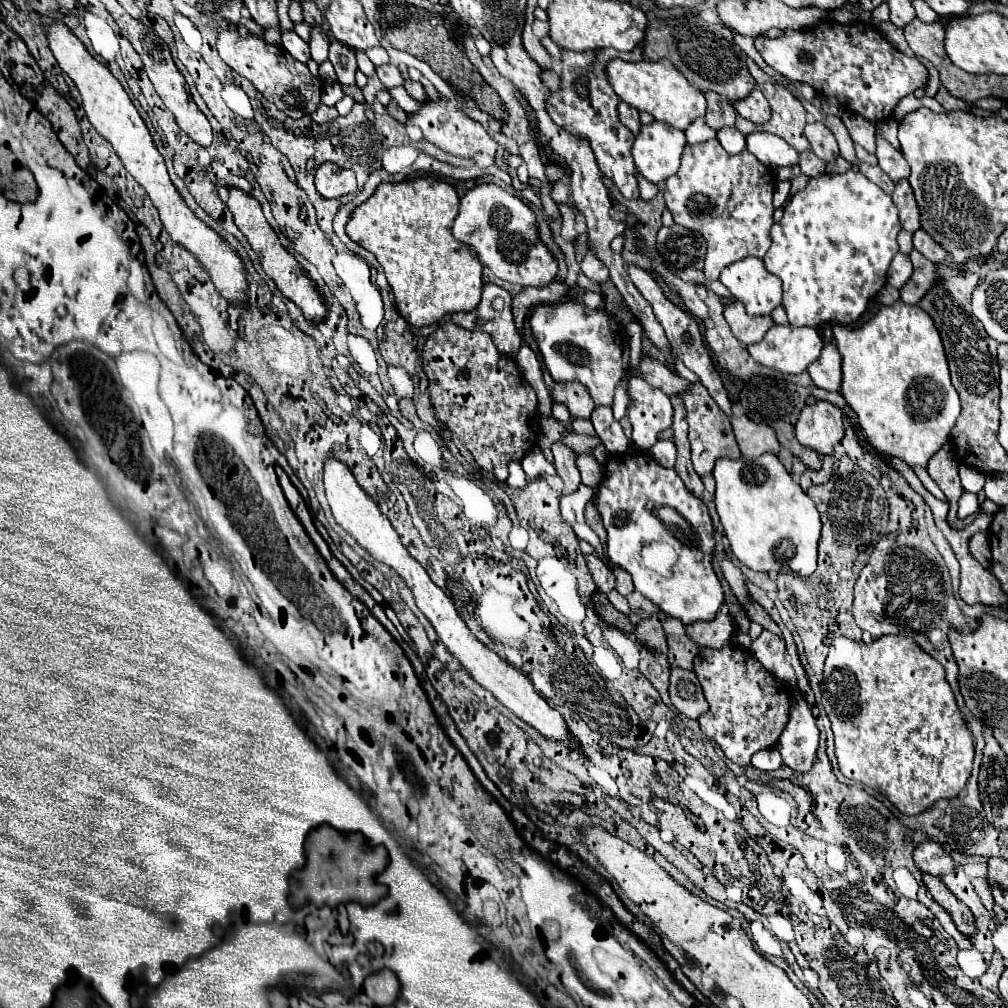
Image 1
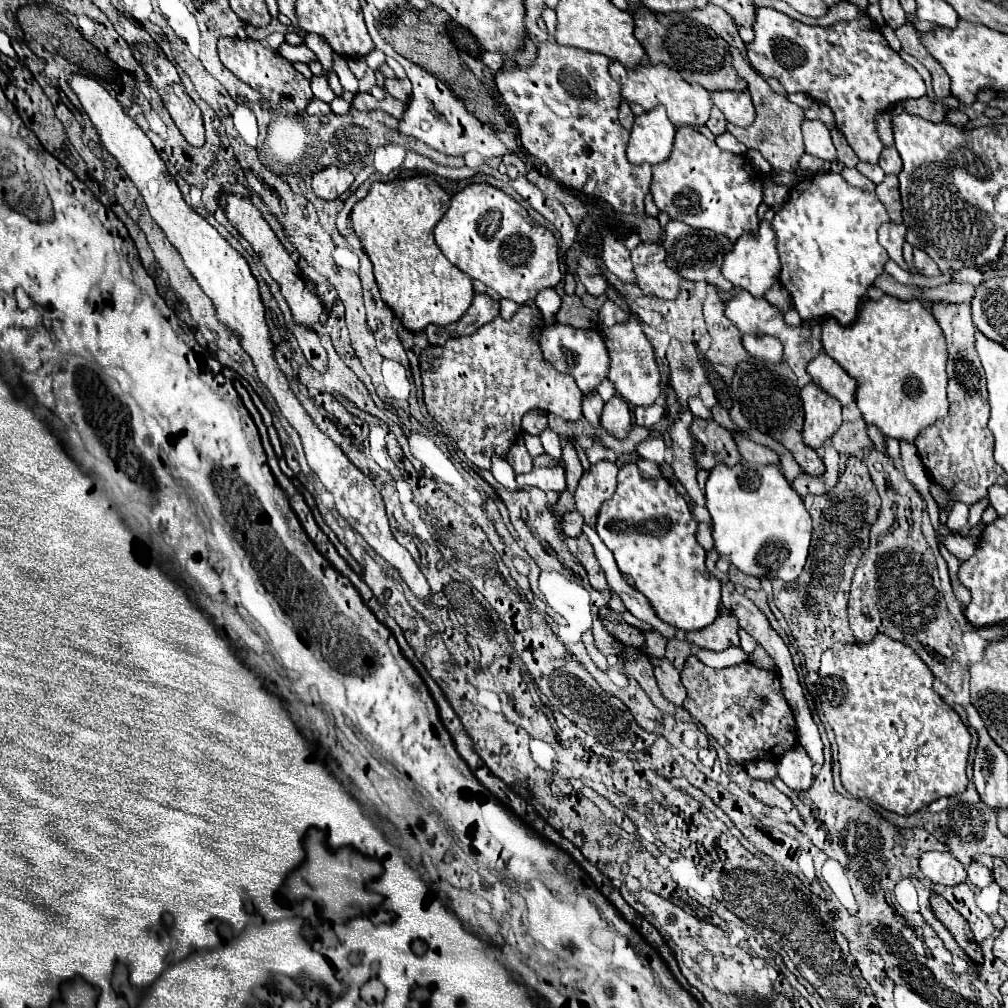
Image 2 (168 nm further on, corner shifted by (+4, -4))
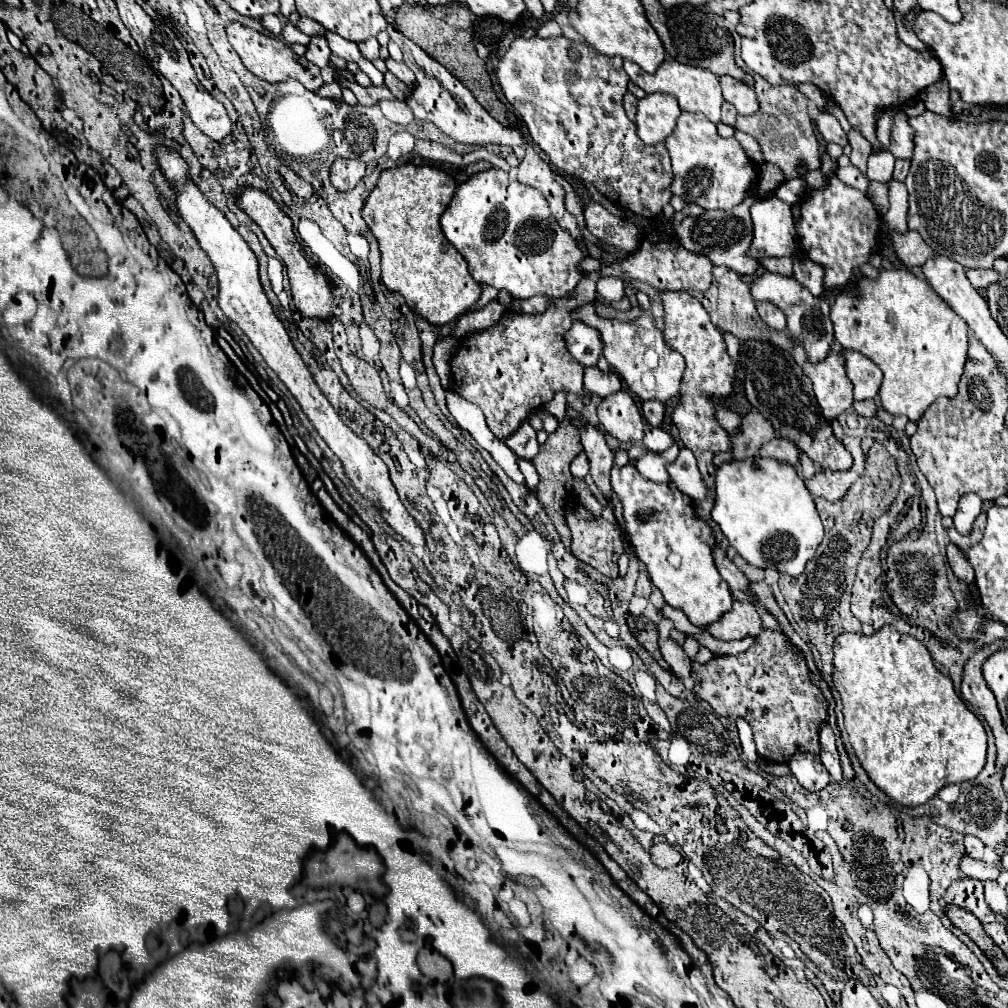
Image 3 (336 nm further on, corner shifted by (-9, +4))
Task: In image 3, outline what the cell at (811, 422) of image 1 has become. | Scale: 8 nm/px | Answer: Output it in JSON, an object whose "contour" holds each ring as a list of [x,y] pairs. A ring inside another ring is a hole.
{"contour":[[[830,352],[820,364],[804,364],[804,374],[814,384],[816,400],[828,422],[836,420],[842,412],[850,410],[854,404],[852,382],[844,370],[844,358]]]}

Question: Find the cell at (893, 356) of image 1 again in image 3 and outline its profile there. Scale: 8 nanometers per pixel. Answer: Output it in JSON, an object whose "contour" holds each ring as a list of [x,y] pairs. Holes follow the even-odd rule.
{"contour":[[[882,270],[876,280],[862,278],[852,288],[840,292],[830,310],[834,336],[842,348],[862,352],[882,370],[884,380],[878,392],[880,406],[892,416],[908,416],[910,422],[918,422],[932,402],[940,396],[954,398],[958,394],[958,382],[966,362],[968,326],[966,322],[930,288],[926,280],[916,278],[908,270]]]}

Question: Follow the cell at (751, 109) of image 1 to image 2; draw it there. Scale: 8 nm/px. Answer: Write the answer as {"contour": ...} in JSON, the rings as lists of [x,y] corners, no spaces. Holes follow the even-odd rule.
{"contour":[[[715,90],[711,92],[711,102],[725,114],[727,122],[735,126],[747,128],[755,120],[755,108],[747,90],[743,92]]]}

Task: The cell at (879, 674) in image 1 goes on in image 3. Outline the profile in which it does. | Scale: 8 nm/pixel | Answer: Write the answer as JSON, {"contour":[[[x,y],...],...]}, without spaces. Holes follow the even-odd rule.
{"contour":[[[884,626],[878,632],[874,632],[872,636],[842,632],[842,636],[838,636],[836,644],[834,644],[834,672],[832,672],[832,682],[834,682],[834,688],[840,692],[840,698],[842,698],[842,704],[844,704],[844,726],[846,726],[846,732],[850,736],[850,744],[852,744],[854,752],[856,752],[862,768],[866,770],[866,774],[870,776],[870,780],[890,800],[894,800],[896,804],[902,804],[902,806],[920,806],[920,804],[926,804],[928,800],[932,800],[938,794],[940,788],[944,788],[948,784],[960,784],[960,782],[974,780],[980,774],[980,770],[984,768],[984,764],[986,764],[986,730],[984,730],[982,722],[976,718],[974,712],[968,710],[968,706],[962,702],[962,698],[954,692],[952,680],[948,676],[944,676],[936,668],[930,652],[928,652],[928,648],[924,644],[920,644],[916,638],[904,636],[898,630],[894,630],[892,626]]]}

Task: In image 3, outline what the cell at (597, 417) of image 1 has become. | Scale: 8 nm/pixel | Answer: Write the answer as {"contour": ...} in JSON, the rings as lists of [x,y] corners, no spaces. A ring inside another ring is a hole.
{"contour":[[[586,368],[584,374],[584,388],[590,394],[596,394],[600,398],[606,398],[610,394],[616,394],[622,390],[622,380],[614,372],[602,372],[600,368]]]}

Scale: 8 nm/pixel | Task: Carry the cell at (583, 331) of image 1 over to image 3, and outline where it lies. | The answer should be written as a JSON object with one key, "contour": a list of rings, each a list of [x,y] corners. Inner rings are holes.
{"contour":[[[576,320],[572,328],[564,334],[568,352],[582,364],[582,366],[596,366],[598,358],[604,354],[604,342],[596,328]]]}

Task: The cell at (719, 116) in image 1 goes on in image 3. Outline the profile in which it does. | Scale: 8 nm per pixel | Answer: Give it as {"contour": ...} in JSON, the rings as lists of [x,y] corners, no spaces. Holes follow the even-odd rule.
{"contour":[[[724,102],[724,104],[722,104],[722,122],[724,122],[726,126],[734,126],[734,124],[736,124],[736,116],[738,116],[736,108],[734,108],[730,102]]]}

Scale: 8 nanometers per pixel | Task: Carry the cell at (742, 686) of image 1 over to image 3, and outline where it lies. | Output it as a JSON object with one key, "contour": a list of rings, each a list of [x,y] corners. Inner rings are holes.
{"contour":[[[762,630],[756,636],[756,644],[750,650],[746,650],[738,656],[716,656],[706,664],[692,662],[692,676],[694,676],[694,682],[696,682],[694,692],[702,700],[706,700],[714,708],[716,714],[726,716],[734,722],[738,718],[744,718],[750,724],[754,740],[756,740],[758,754],[762,758],[784,764],[798,750],[812,752],[812,754],[820,752],[818,728],[828,718],[828,712],[826,712],[828,704],[826,704],[820,688],[812,684],[810,672],[806,668],[802,652],[792,652],[786,638],[780,632]]]}

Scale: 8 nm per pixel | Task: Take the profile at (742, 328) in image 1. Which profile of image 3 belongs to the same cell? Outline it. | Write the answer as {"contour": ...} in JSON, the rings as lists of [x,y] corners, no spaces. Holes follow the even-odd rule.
{"contour":[[[764,272],[760,278],[754,280],[752,298],[754,298],[754,302],[770,302],[786,314],[788,334],[790,334],[792,342],[798,346],[804,346],[806,358],[812,364],[824,360],[824,356],[830,352],[830,346],[834,342],[830,308],[828,308],[826,298],[820,298],[820,296],[814,298],[804,286],[800,286],[800,282],[796,278],[788,278],[788,276],[780,276],[780,274],[772,274],[772,272]]]}

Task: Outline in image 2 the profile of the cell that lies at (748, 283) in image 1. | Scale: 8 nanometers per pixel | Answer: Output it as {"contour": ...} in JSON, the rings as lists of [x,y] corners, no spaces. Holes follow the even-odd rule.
{"contour":[[[759,220],[759,232],[755,236],[747,232],[747,236],[741,236],[737,240],[733,250],[725,256],[725,262],[721,268],[727,280],[731,280],[735,286],[749,290],[755,298],[761,298],[771,288],[771,284],[775,282],[775,274],[779,274],[779,270],[781,270],[781,262],[777,252],[777,236],[775,236],[775,230],[771,228],[771,222],[767,220]]]}

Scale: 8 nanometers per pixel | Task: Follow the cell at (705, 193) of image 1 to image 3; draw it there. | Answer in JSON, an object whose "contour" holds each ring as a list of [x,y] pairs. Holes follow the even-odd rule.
{"contour":[[[682,112],[678,124],[666,140],[666,148],[672,158],[674,180],[670,184],[672,194],[680,196],[686,204],[698,204],[704,210],[732,210],[738,206],[756,186],[760,174],[756,164],[746,156],[736,138],[722,138],[716,126],[700,114]]]}

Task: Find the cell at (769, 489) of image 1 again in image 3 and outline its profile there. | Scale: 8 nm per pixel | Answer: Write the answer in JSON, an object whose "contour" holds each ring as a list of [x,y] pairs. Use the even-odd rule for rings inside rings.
{"contour":[[[754,456],[752,460],[726,462],[716,470],[714,494],[716,498],[712,508],[712,520],[720,526],[730,546],[734,546],[744,560],[748,560],[752,566],[776,568],[778,572],[790,576],[798,576],[800,572],[804,572],[804,566],[814,556],[824,532],[818,510],[814,506],[814,498],[806,488],[804,480],[796,474],[796,468],[792,464],[784,464],[780,460],[762,456]]]}

